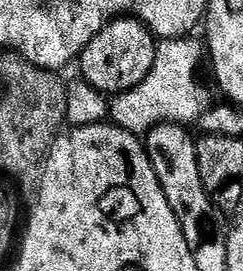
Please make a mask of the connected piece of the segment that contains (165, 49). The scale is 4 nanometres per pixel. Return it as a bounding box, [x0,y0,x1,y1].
[109,35,211,135]

